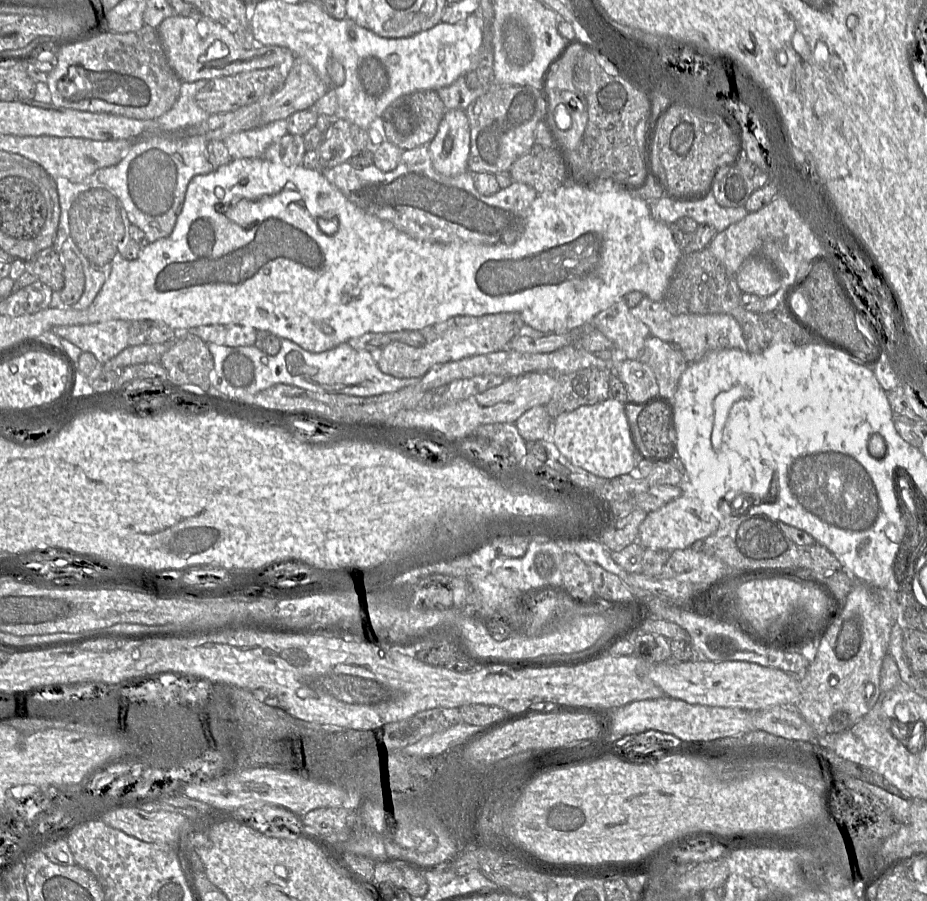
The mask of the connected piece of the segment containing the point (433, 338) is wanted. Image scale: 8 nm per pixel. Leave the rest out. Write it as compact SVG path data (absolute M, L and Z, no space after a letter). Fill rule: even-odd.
M504 312L483 316L455 316L424 330L426 344L422 347L394 341L378 351L371 352L378 367L397 378L422 377L437 364L457 361L467 357L493 353L508 347L520 334L525 323L517 312Z

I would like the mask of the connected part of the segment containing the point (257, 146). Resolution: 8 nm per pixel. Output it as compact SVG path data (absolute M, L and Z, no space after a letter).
M282 119L231 134L223 142L232 159L253 159L262 157L269 146L287 133L287 119Z

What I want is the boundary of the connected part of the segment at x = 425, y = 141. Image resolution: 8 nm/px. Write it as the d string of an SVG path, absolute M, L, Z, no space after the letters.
M422 90L404 95L392 102L377 122L377 134L373 134L373 146L388 141L402 150L428 145L435 137L447 108L436 91Z

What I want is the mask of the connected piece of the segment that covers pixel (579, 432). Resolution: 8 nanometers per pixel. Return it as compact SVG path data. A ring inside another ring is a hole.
M609 397L602 402L564 412L552 422L552 441L573 465L598 477L610 479L634 474L643 456L634 444L624 405Z

